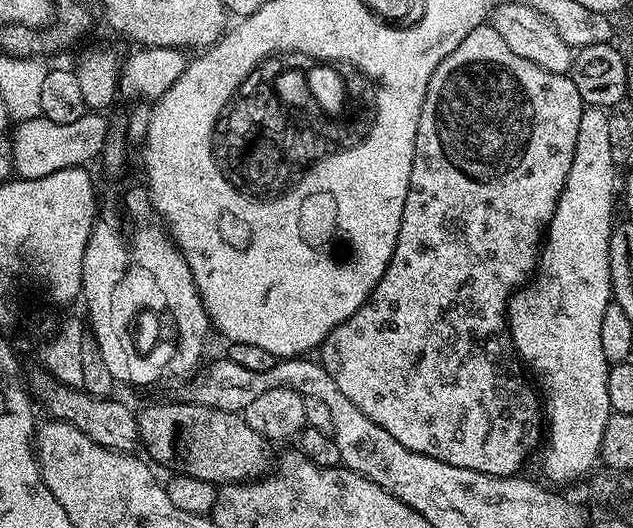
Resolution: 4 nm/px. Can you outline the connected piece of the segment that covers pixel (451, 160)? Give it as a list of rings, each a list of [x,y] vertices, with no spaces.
[[[488,22],[480,24],[474,30],[470,30],[470,34],[466,34],[466,38],[462,38],[458,50],[451,52],[438,66],[438,70],[434,70],[426,90],[422,114],[418,118],[418,134],[414,142],[414,162],[410,170],[410,186],[406,190],[406,202],[402,210],[402,226],[398,230],[398,242],[394,246],[394,254],[386,266],[386,274],[382,274],[378,286],[374,286],[370,298],[364,305],[354,314],[350,314],[350,318],[346,318],[346,322],[334,326],[334,330],[330,330],[330,334],[318,349],[320,365],[326,370],[326,374],[330,374],[330,378],[334,378],[338,390],[342,390],[342,394],[346,394],[346,398],[350,398],[350,402],[354,402],[354,406],[358,406],[358,410],[362,410],[362,414],[366,414],[366,418],[370,418],[370,422],[378,422],[378,426],[382,426],[382,430],[386,430],[392,437],[398,438],[398,442],[402,442],[402,446],[406,446],[406,450],[414,450],[418,454],[426,454],[430,458],[438,458],[442,462],[450,462],[450,466],[462,466],[470,470],[478,470],[482,474],[514,476],[517,475],[518,470],[523,469],[520,467],[527,462],[528,455],[536,447],[536,451],[541,447],[542,433],[546,428],[546,416],[542,411],[541,397],[538,395],[537,389],[530,383],[529,377],[517,357],[516,347],[512,344],[506,331],[508,301],[512,299],[512,295],[517,288],[523,288],[525,284],[529,283],[530,277],[537,271],[542,241],[545,239],[548,224],[552,220],[554,210],[558,206],[558,198],[566,186],[566,174],[570,174],[570,162],[574,162],[574,142],[578,142],[578,126],[585,107],[584,99],[578,94],[578,86],[574,86],[571,75],[542,70],[542,66],[538,66],[534,62],[526,62],[526,58],[518,58],[518,54],[514,54],[514,50],[510,50],[510,46],[506,46],[505,40],[502,39],[502,34],[498,34],[498,30],[494,30],[491,23]]]

